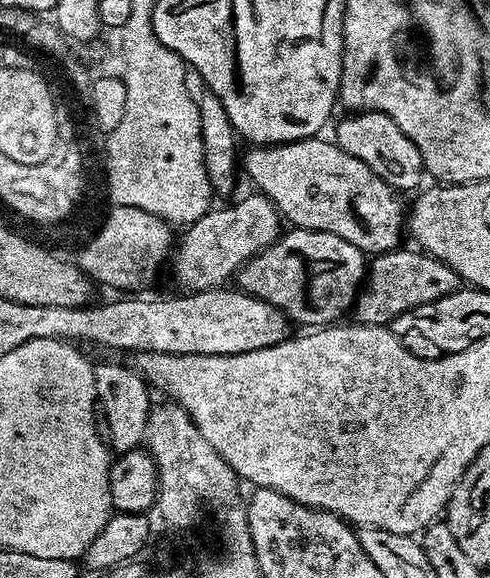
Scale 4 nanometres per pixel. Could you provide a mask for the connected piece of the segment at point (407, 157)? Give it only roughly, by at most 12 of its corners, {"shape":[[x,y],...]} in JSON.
{"shape":[[382,112],[337,124],[335,143],[392,188],[416,189],[415,142]]}

